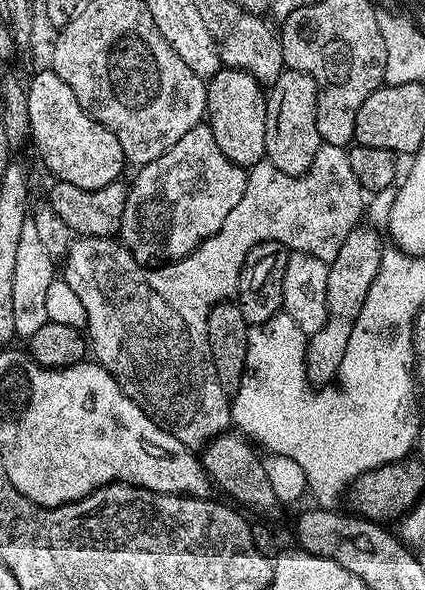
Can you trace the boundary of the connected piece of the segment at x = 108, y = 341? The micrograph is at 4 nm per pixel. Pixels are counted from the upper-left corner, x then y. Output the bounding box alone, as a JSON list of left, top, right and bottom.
[60,145,364,451]

